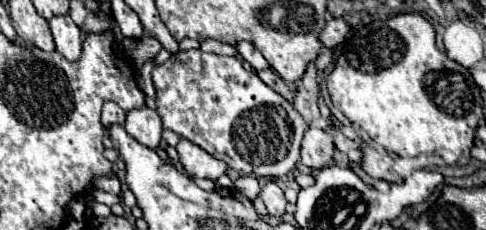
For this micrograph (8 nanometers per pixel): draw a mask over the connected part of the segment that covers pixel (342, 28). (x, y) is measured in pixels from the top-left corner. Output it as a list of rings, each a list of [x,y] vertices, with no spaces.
[[[329,18],[323,32],[319,34],[319,40],[325,48],[335,48],[347,34],[349,26],[341,18]]]

